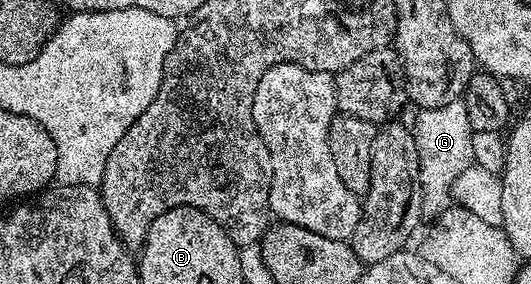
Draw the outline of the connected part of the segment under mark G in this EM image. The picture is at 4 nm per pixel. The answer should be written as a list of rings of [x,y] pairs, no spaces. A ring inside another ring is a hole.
[[[420,111],[415,115],[414,132],[420,152],[420,182],[424,192],[424,208],[429,214],[436,215],[449,208],[458,178],[473,168],[473,132],[470,119],[462,111]]]

